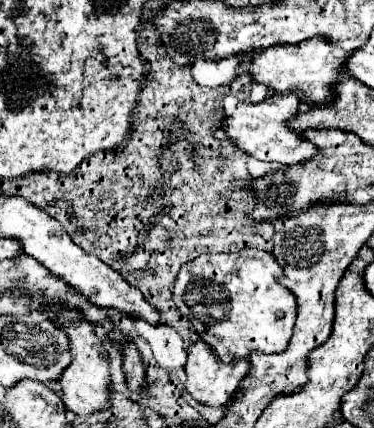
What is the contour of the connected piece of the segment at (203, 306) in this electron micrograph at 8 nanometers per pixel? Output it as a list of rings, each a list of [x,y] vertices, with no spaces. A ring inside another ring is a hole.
[[[240,249],[236,253],[216,253],[216,255],[200,255],[190,263],[180,267],[180,273],[174,283],[174,303],[178,311],[190,319],[194,329],[198,331],[200,339],[210,343],[216,349],[218,357],[228,363],[236,363],[240,359],[248,361],[252,351],[260,353],[282,353],[288,347],[292,337],[292,327],[298,315],[296,295],[290,289],[278,283],[284,271],[276,263],[272,253],[260,249]]]

